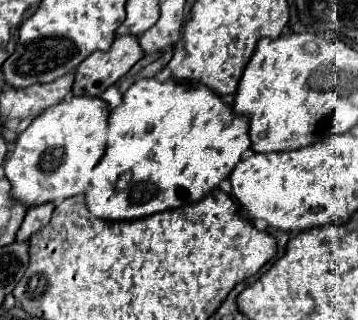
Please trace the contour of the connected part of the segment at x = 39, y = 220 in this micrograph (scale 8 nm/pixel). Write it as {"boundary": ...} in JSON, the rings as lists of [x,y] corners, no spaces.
{"boundary":[[[50,202],[46,206],[30,206],[28,212],[26,212],[26,218],[24,218],[24,222],[22,222],[22,226],[20,226],[18,234],[16,234],[16,240],[24,242],[34,232],[38,232],[42,226],[46,226],[50,222],[50,218],[52,218],[54,206],[56,206],[54,202]]]}

